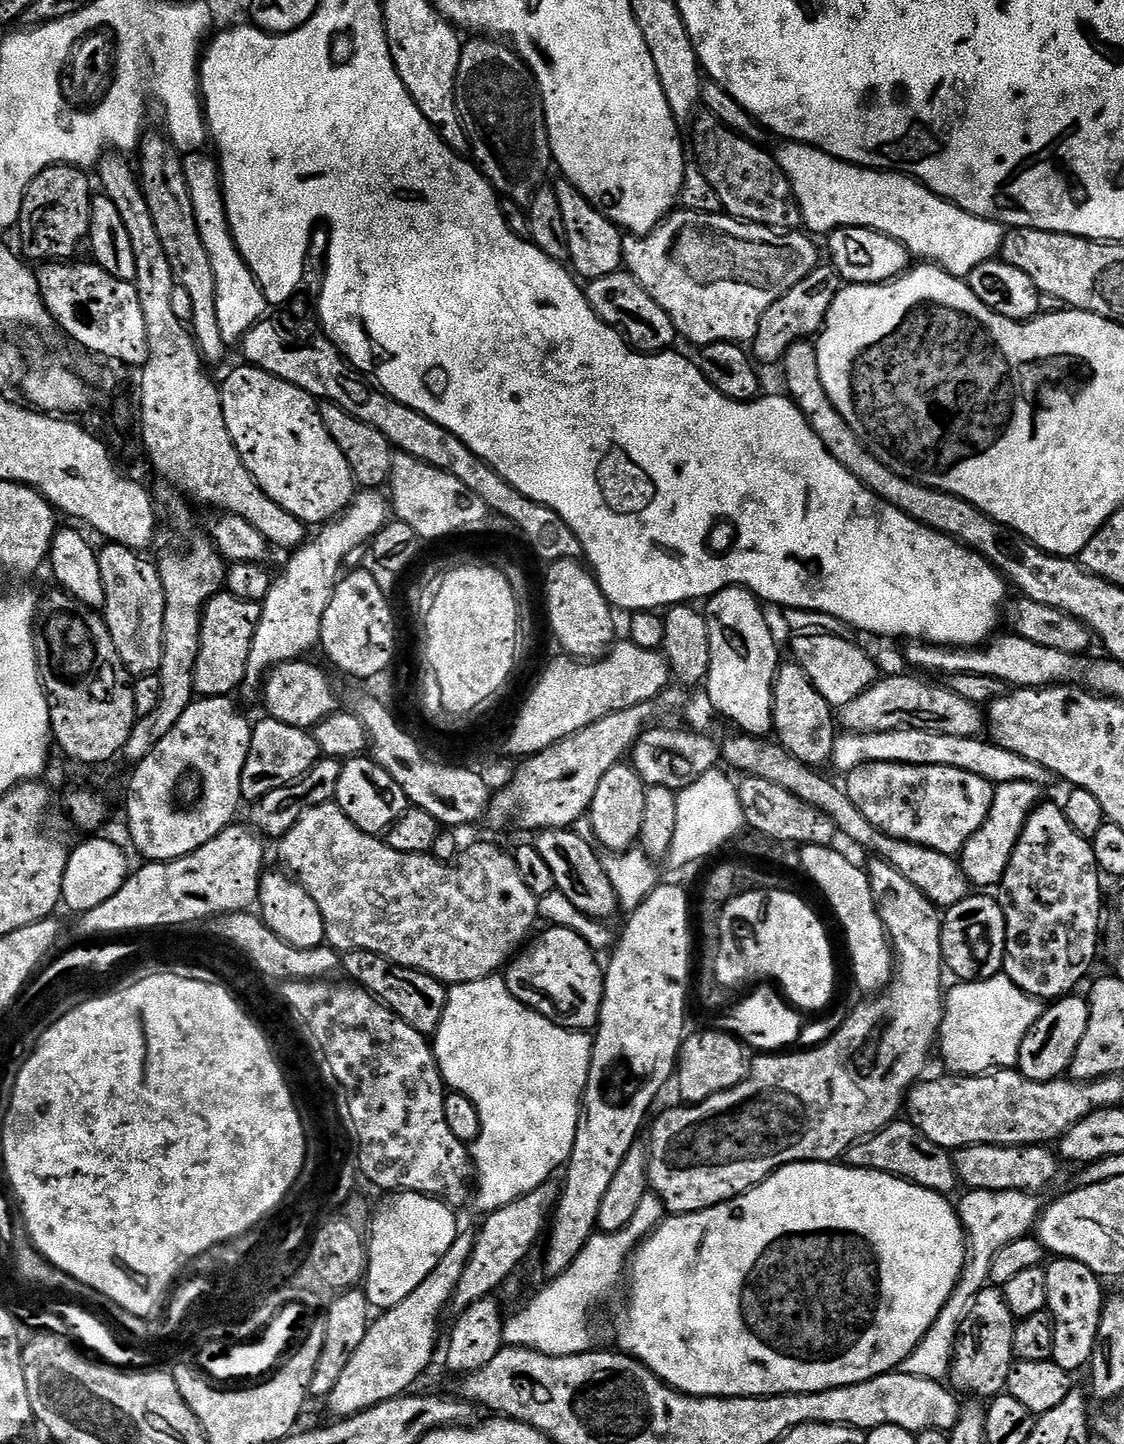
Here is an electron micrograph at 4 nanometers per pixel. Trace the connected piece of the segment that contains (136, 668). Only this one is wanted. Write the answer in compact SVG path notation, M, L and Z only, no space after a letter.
M111 542L105 543L99 549L98 552L98 570L102 574L102 590L106 590L106 598L104 599L104 607L102 609L102 615L106 626L108 627L108 633L110 638L114 638L114 646L118 650L118 654L122 658L122 662L126 666L126 670L136 678L141 676L151 676L153 674L159 673L160 663L162 662L162 618L164 617L164 591L162 590L162 580L160 578L160 569L155 563L152 564L148 560L143 560L141 553L139 551L127 548L121 544L114 544Z

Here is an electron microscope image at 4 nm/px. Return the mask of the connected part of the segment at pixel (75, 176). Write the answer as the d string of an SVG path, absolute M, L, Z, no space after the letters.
M53 166L39 172L24 195L18 233L24 243L23 255L35 262L68 262L85 243L92 217L94 189L87 171L71 166Z

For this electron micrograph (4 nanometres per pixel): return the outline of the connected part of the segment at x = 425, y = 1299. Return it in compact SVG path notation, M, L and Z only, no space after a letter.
M461 1231L438 1266L434 1266L426 1282L422 1282L414 1294L406 1294L398 1306L381 1311L377 1315L380 1317L377 1320L375 1317L369 1323L366 1338L362 1338L345 1372L338 1378L332 1393L326 1397L333 1417L353 1416L390 1398L405 1395L411 1389L408 1387L431 1366L432 1355L436 1352L436 1339L440 1336L440 1315L444 1307L447 1309L451 1305L458 1278L462 1278L462 1270L466 1270L468 1260L472 1257L473 1239L471 1231Z

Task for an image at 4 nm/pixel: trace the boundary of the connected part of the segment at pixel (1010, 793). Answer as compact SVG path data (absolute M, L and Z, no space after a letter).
M1010 782L1009 784L995 785L990 814L986 818L986 822L982 822L980 829L970 837L964 849L958 853L960 868L966 874L969 885L973 889L992 890L999 885L1000 879L1006 874L1006 866L1014 854L1014 846L1018 842L1030 814L1036 809L1037 804L1041 803L1042 796L1040 796L1040 792L1042 792L1041 785L1034 782Z

